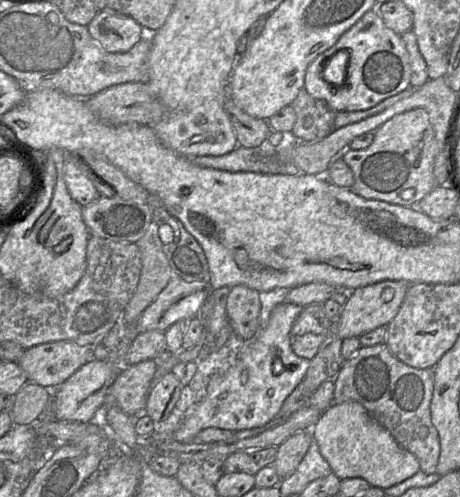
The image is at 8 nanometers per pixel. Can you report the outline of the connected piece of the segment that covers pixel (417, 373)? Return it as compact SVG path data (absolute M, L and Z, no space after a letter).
M386 343L363 347L345 360L334 378L334 401L360 403L384 426L405 450L419 461L426 474L436 472L440 456L438 431L431 421L430 403L434 389L434 368L417 369L398 360Z

